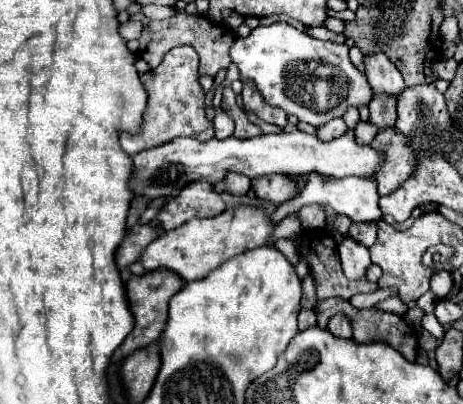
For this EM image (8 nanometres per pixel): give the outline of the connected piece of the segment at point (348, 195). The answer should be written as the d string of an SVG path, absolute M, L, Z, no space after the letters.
M312 171L312 173L308 173L308 181L306 181L304 191L298 197L282 203L270 215L270 218L274 225L278 225L292 211L300 211L304 205L316 203L316 205L332 207L336 213L344 213L352 221L378 221L382 217L378 199L380 199L380 195L378 195L378 183L372 177L342 177L342 179L338 179L338 177L328 177L328 175Z

